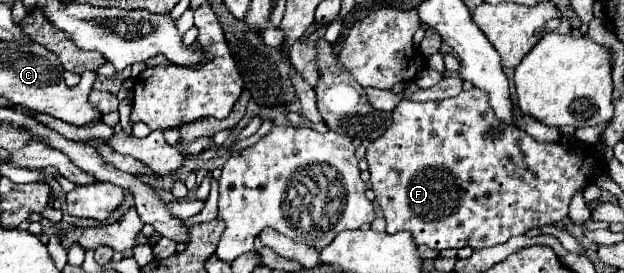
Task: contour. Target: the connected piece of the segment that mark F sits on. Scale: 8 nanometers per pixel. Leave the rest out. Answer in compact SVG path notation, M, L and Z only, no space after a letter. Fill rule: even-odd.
M471 87L469 91L461 91L459 95L443 99L443 101L425 101L425 103L401 101L393 111L393 125L385 131L383 137L379 137L377 141L373 141L367 147L367 161L369 161L371 185L373 185L375 197L377 197L383 213L385 213L385 219L387 219L387 233L411 231L419 245L427 245L427 247L439 249L439 251L441 249L461 249L461 247L485 249L485 247L501 245L513 235L525 235L529 229L559 223L561 219L567 217L567 209L569 209L569 203L571 203L573 195L583 191L595 179L597 173L607 173L605 171L605 159L603 159L601 153L597 155L595 145L583 145L583 155L579 155L577 149L575 149L575 143L571 143L569 149L565 149L559 141L539 143L531 135L527 135L523 129L519 129L517 125L501 123L493 115L493 109L489 107L485 91L481 91L479 87Z

